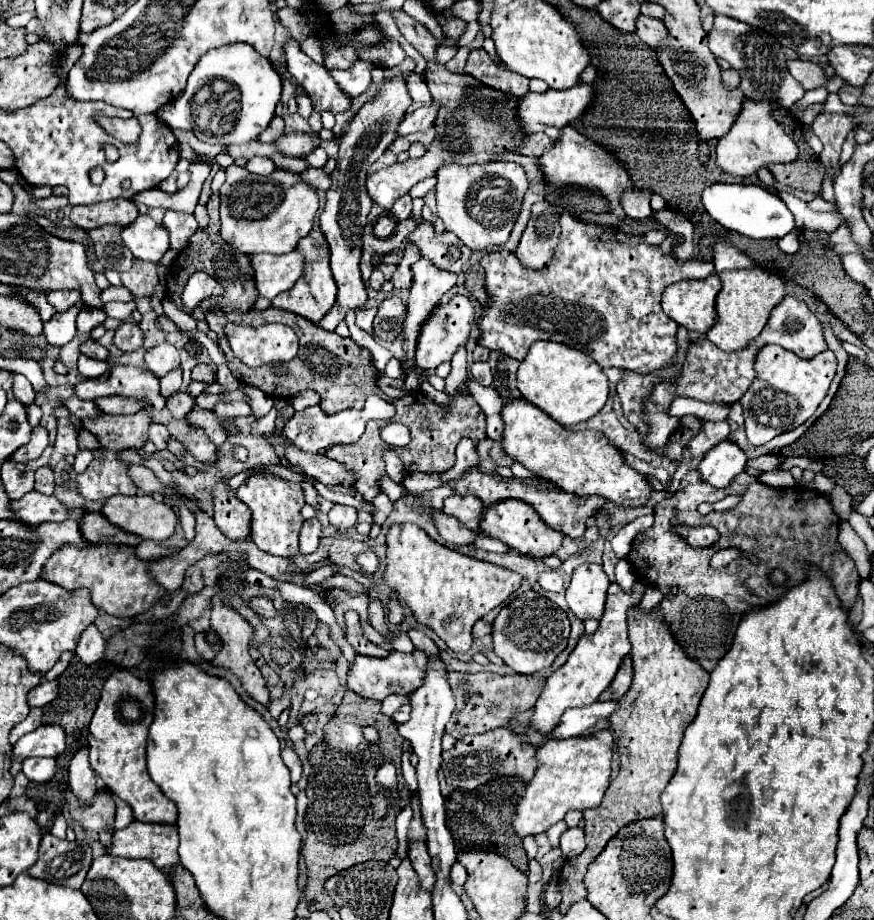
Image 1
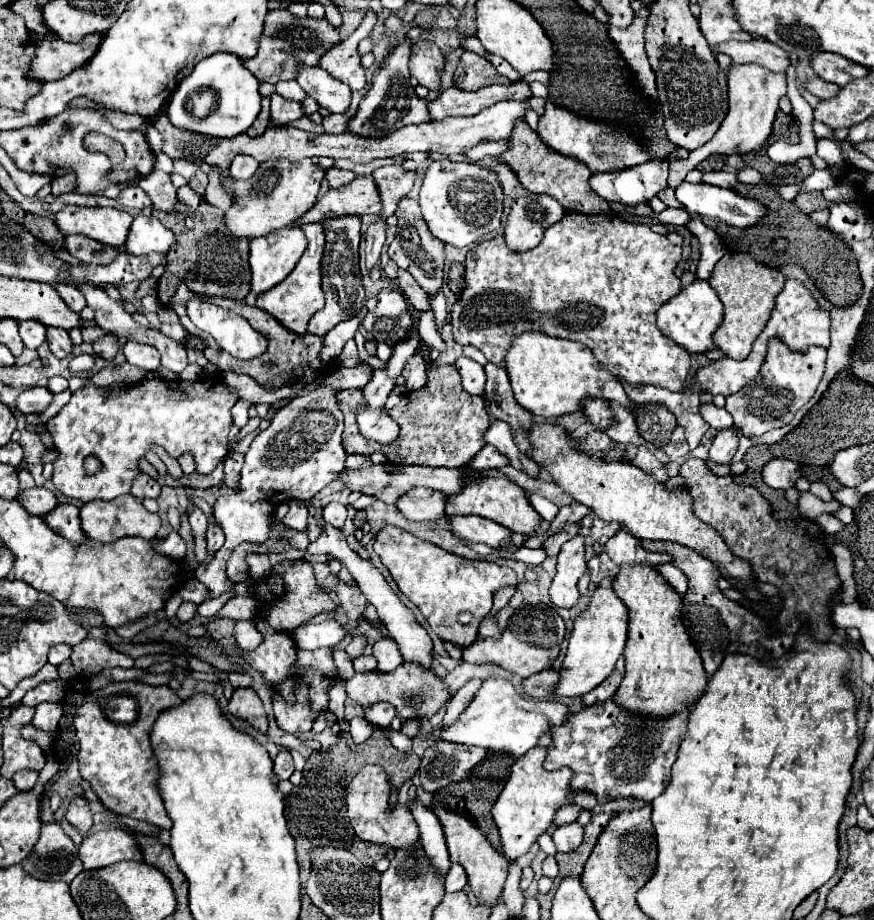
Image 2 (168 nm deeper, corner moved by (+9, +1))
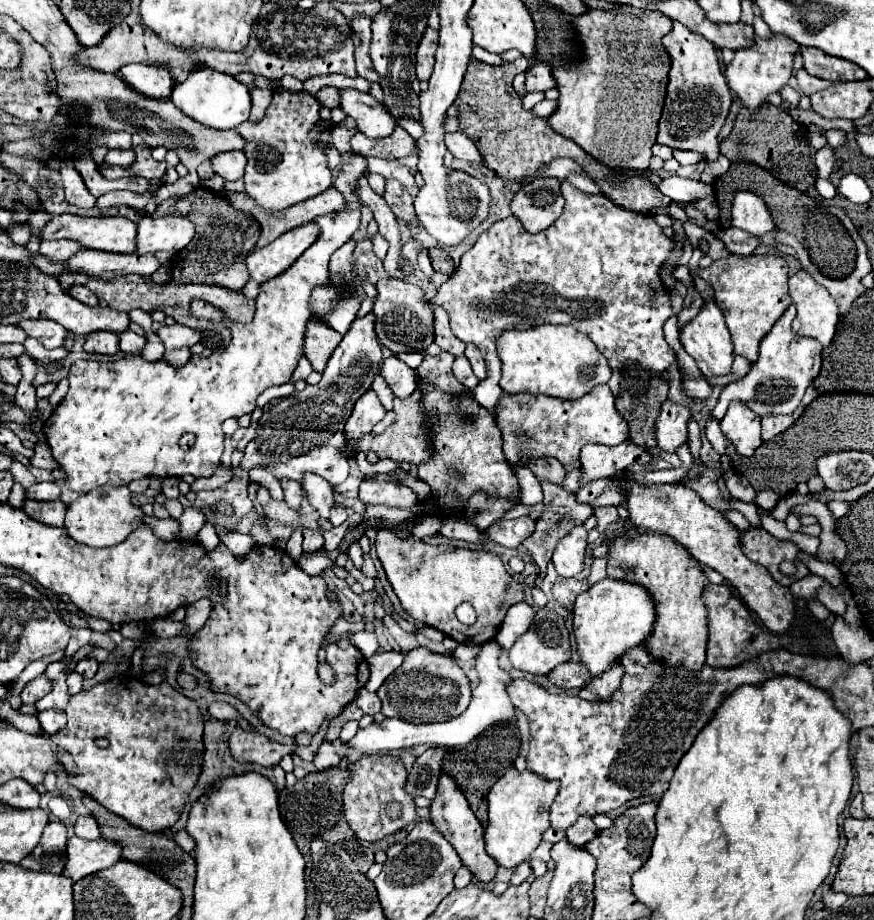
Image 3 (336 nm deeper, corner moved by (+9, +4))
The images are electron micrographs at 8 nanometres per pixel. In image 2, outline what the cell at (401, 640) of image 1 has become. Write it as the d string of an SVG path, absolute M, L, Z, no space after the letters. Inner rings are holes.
M381 637L375 645L373 645L373 655L377 659L377 671L393 671L395 667L399 667L403 663L403 657L399 649L395 647L395 639L391 637Z

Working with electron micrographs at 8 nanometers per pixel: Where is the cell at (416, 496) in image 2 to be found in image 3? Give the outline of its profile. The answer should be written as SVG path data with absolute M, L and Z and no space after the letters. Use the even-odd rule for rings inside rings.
M363 480L359 486L359 500L365 504L411 508L417 502L417 494L403 484L383 480Z

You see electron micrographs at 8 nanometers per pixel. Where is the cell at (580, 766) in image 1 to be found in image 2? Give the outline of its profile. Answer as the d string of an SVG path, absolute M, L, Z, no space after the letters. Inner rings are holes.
M535 747L517 759L517 763L511 769L511 777L509 777L505 789L497 797L495 807L491 811L493 819L499 827L503 853L511 861L519 859L521 855L525 855L529 851L529 847L535 843L535 839L553 823L555 811L559 811L559 807L563 807L567 801L575 801L585 811L593 811L593 807L597 805L595 795L591 795L589 791L577 793L571 789L569 783L573 779L573 771L569 767L561 767L557 771L545 771L543 757L547 757L547 749Z

